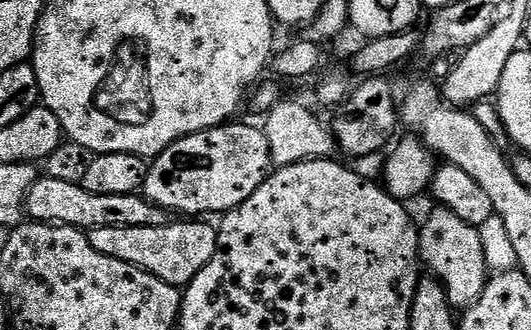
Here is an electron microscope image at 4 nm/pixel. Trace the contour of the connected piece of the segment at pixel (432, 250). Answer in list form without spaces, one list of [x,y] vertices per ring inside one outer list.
[[[431,207],[430,217],[426,221],[421,221],[418,234],[418,251],[423,265],[431,268],[433,279],[437,280],[446,290],[446,297],[450,300],[451,308],[455,310],[465,310],[471,308],[480,298],[488,279],[488,269],[484,262],[484,246],[480,243],[480,234],[477,228],[473,228],[464,218],[456,218],[452,210]]]

